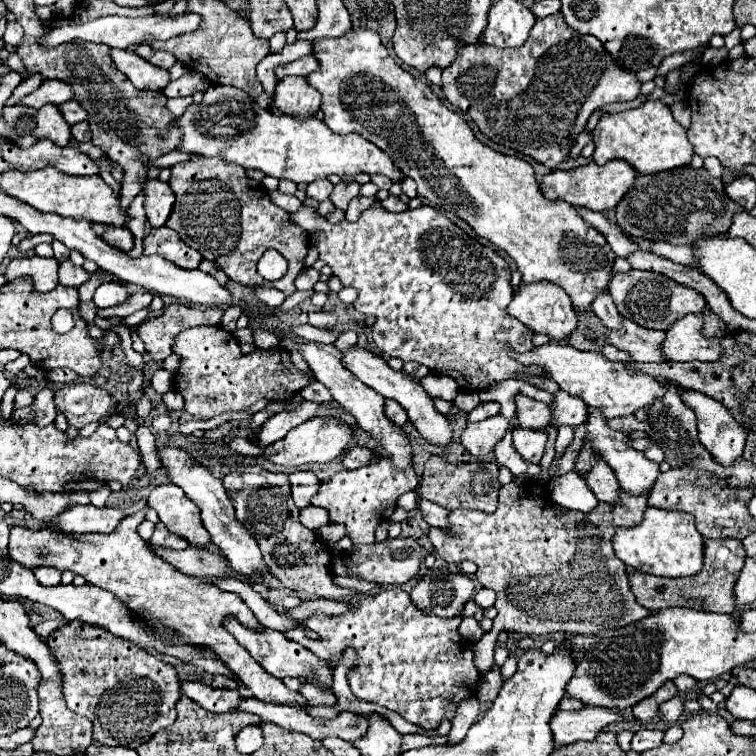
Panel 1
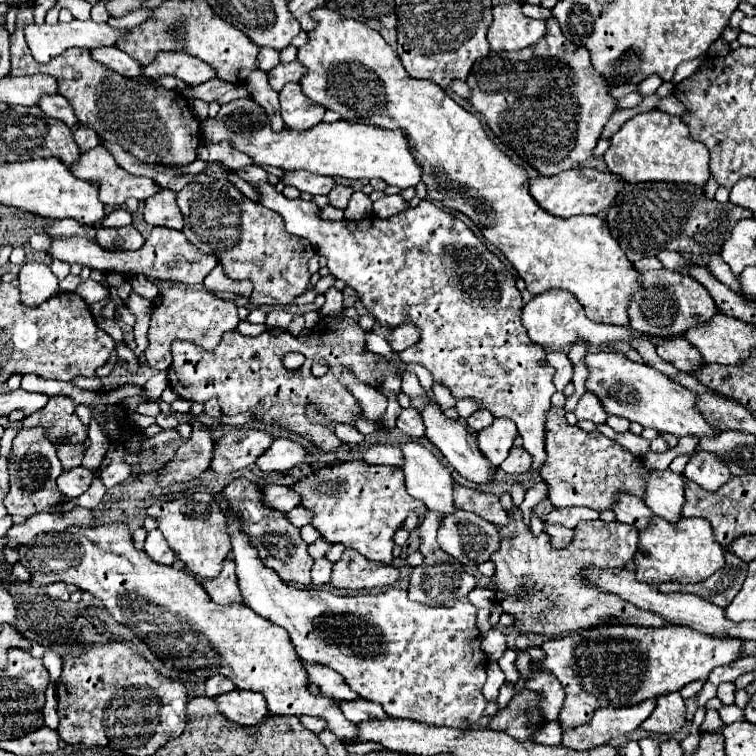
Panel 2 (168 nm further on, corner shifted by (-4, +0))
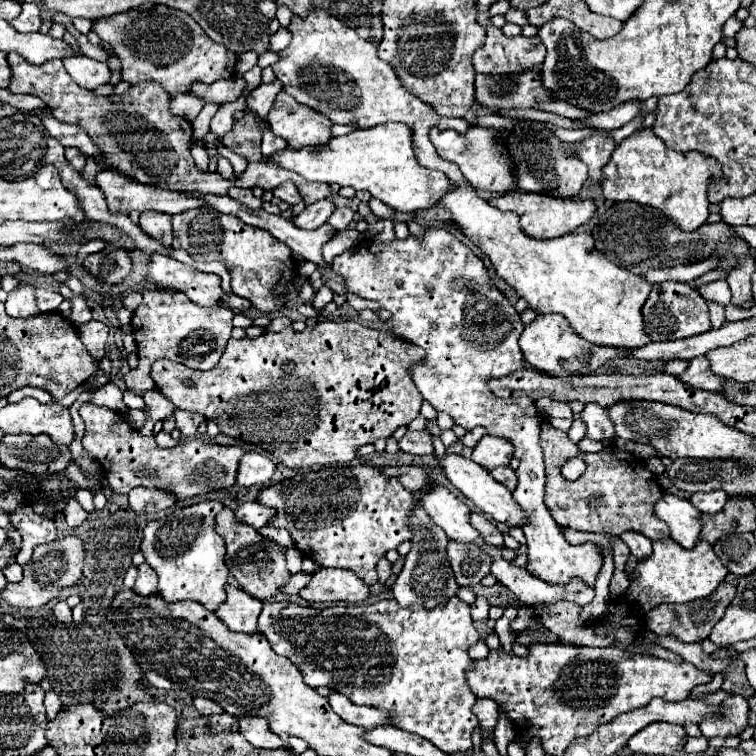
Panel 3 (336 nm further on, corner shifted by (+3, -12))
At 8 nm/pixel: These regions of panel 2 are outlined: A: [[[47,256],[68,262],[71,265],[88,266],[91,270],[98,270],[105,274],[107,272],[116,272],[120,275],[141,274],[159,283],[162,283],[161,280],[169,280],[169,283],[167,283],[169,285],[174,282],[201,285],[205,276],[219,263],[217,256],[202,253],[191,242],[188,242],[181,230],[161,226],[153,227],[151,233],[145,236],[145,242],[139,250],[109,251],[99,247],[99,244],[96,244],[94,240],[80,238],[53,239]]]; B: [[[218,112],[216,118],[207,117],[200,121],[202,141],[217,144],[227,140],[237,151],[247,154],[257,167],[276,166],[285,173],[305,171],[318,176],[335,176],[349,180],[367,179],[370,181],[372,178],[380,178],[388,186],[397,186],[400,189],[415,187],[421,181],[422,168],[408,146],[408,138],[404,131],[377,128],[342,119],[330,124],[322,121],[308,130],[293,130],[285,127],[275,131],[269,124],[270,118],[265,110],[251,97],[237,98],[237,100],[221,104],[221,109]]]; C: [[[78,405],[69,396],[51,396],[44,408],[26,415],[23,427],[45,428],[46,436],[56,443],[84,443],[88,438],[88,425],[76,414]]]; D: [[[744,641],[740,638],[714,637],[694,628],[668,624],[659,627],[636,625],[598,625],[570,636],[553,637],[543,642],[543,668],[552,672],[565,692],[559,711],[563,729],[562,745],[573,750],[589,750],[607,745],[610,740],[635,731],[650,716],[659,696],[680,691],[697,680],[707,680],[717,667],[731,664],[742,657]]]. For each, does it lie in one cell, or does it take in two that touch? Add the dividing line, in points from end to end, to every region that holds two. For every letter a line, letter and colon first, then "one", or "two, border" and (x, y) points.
A: one
B: one
C: one
D: two, border (655, 699), (646, 699), (631, 706), (598, 708), (588, 720), (563, 731)

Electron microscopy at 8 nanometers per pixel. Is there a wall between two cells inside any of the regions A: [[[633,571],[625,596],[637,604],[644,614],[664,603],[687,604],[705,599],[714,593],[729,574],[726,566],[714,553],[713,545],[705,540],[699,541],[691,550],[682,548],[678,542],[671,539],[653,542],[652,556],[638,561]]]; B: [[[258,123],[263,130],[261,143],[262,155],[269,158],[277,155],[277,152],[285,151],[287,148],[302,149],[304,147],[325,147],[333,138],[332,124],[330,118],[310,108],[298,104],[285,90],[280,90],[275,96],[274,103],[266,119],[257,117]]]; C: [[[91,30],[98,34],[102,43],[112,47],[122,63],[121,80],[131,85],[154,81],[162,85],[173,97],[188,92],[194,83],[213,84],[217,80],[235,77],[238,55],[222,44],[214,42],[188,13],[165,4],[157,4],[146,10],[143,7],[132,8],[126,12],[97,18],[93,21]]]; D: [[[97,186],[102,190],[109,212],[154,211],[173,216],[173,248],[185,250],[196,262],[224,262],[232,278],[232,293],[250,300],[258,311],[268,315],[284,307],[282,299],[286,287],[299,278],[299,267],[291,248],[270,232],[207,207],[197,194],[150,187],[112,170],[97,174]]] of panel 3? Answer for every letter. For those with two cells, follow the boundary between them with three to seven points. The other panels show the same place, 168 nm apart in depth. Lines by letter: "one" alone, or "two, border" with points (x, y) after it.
A: one
B: two, border (265, 119), (268, 128), (275, 135), (283, 138), (289, 146)
C: one
D: two, border (205, 206), (194, 210), (181, 211), (173, 216)

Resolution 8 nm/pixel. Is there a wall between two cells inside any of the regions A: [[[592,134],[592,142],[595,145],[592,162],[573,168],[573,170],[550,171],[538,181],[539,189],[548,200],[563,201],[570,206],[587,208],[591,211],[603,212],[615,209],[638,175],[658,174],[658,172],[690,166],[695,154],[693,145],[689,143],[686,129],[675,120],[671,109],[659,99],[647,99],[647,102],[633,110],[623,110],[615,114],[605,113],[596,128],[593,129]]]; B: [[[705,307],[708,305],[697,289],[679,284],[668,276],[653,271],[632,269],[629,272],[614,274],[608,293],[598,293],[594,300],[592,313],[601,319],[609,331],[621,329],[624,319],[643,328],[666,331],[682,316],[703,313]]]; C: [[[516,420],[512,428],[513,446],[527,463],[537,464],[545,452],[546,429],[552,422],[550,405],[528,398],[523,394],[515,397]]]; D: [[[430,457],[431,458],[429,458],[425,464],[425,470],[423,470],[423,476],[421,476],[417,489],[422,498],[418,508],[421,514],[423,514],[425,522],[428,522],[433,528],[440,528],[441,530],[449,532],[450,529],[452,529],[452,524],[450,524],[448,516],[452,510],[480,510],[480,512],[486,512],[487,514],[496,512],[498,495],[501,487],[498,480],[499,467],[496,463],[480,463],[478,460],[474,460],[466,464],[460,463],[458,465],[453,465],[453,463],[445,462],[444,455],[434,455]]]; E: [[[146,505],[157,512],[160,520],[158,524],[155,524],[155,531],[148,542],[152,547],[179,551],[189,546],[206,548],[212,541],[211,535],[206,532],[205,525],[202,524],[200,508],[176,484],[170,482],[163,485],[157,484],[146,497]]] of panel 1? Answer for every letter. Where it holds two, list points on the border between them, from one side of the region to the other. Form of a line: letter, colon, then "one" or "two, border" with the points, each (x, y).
A: two, border (593, 161), (602, 165), (606, 161), (622, 159), (638, 174)
B: two, border (607, 293), (610, 295), (612, 302), (623, 319)
C: two, border (516, 425), (531, 429), (545, 431)
D: two, border (422, 499), (429, 499), (450, 510)
E: two, border (160, 522), (172, 533), (181, 536), (189, 545)

